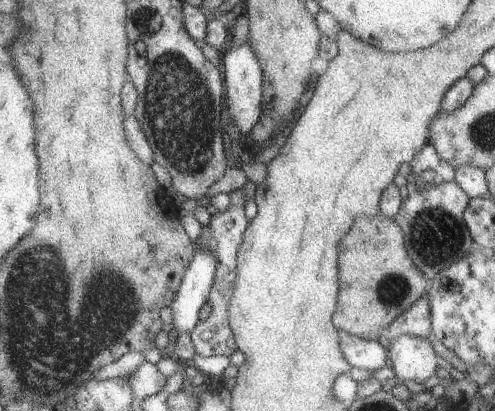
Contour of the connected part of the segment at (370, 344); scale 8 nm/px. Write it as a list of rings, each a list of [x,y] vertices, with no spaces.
[[[347,332],[341,336],[344,355],[354,367],[375,371],[390,365],[388,348],[383,348],[378,339],[367,340]]]

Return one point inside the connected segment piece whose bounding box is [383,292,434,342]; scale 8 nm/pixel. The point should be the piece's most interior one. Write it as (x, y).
(416, 321)

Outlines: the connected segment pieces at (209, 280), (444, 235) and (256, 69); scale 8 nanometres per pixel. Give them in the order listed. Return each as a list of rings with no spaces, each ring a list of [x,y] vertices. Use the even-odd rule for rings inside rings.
[[[197,241],[197,252],[187,269],[186,278],[174,300],[172,326],[177,333],[192,334],[199,322],[199,310],[209,298],[209,290],[215,278],[217,258],[203,249]]]
[[[455,180],[438,181],[435,187],[426,187],[421,191],[417,189],[416,185],[409,186],[408,198],[403,202],[401,210],[395,216],[395,219],[406,234],[406,245],[414,263],[421,272],[428,276],[431,283],[433,283],[439,272],[449,268],[452,264],[458,263],[459,260],[476,248],[474,236],[467,226],[464,216],[471,199],[465,189]]]
[[[250,42],[239,48],[230,49],[224,55],[223,61],[224,75],[227,79],[229,118],[232,118],[240,128],[240,132],[245,135],[245,138],[248,138],[264,112],[262,102],[264,99],[265,73],[261,61]]]

